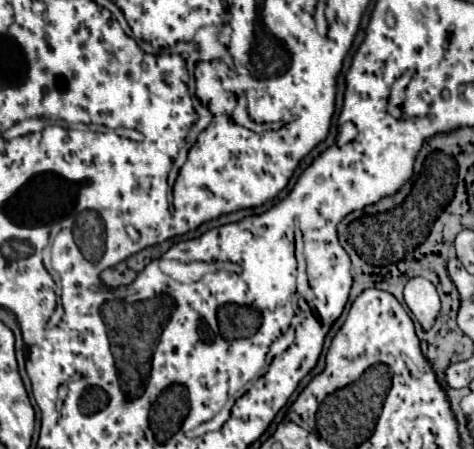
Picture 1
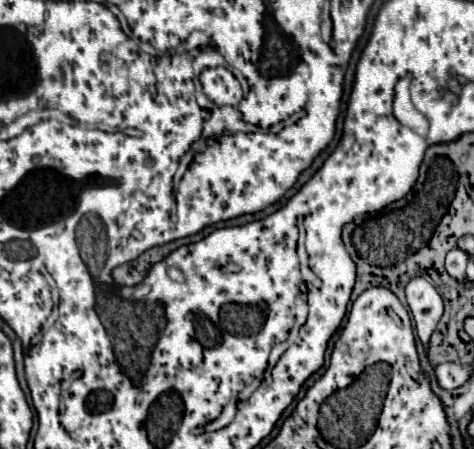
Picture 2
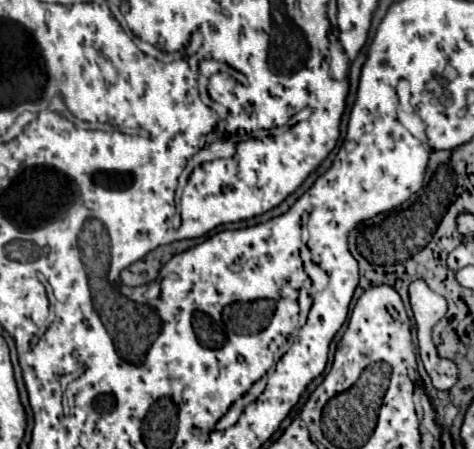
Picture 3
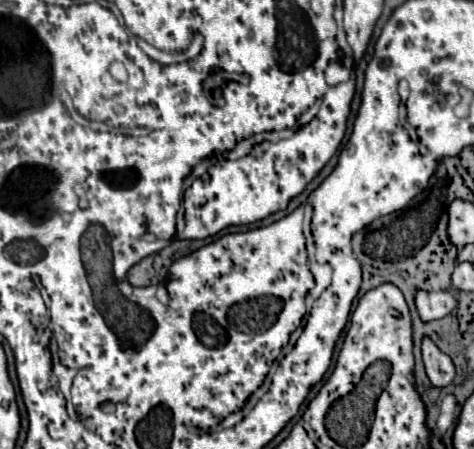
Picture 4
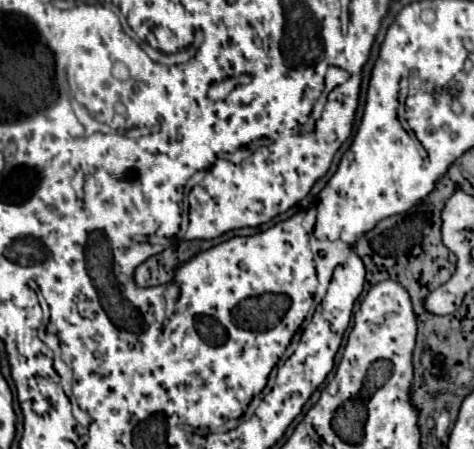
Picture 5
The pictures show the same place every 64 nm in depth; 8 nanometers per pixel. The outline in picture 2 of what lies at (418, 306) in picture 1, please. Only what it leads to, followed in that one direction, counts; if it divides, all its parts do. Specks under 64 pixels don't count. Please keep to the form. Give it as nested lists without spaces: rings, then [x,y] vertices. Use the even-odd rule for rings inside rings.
[[[422,276],[412,278],[406,286],[406,300],[416,322],[416,332],[424,348],[428,348],[430,334],[442,318],[444,304],[441,296],[434,293],[434,285]]]

